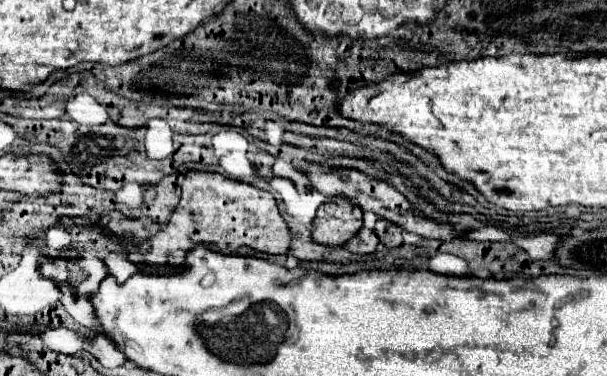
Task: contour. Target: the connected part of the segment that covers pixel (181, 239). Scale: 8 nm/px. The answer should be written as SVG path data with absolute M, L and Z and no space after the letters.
M231 180L233 184L235 183L235 188L232 188L231 192L230 189L218 191L216 185L213 185L214 189L211 189L211 184L209 186L207 182L202 184L206 185L207 190L191 186L191 184L185 186L185 192L181 196L179 206L173 212L171 222L167 224L167 228L159 230L153 236L149 234L149 228L153 224L149 218L141 218L141 220L125 218L121 224L109 224L109 230L117 238L125 238L135 244L143 244L147 240L151 244L147 252L147 264L151 266L179 268L185 264L187 252L193 250L197 244L219 246L221 254L233 254L239 246L249 246L265 254L287 254L291 234L283 216L277 210L275 198L265 190L259 190L245 182Z

